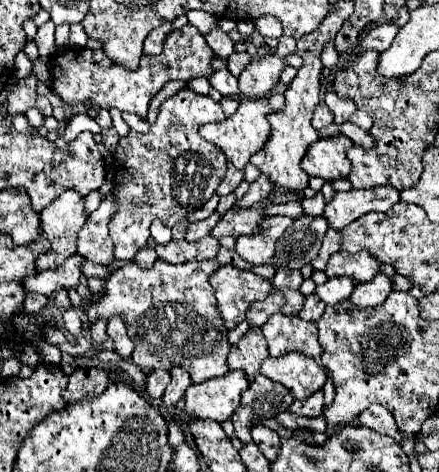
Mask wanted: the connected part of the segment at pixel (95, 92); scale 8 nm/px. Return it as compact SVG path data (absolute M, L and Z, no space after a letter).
M185 24L183 28L173 30L165 42L163 42L163 52L159 56L141 56L137 70L129 70L111 58L103 50L91 50L91 48L67 48L55 52L55 56L49 60L51 68L51 84L53 90L61 96L61 100L69 106L81 104L83 100L91 100L99 108L117 108L121 112L133 112L141 118L145 118L149 110L151 98L161 90L161 86L169 80L191 80L197 76L211 78L213 76L213 66L211 62L215 60L215 52L209 48L205 42L205 36L193 26Z

